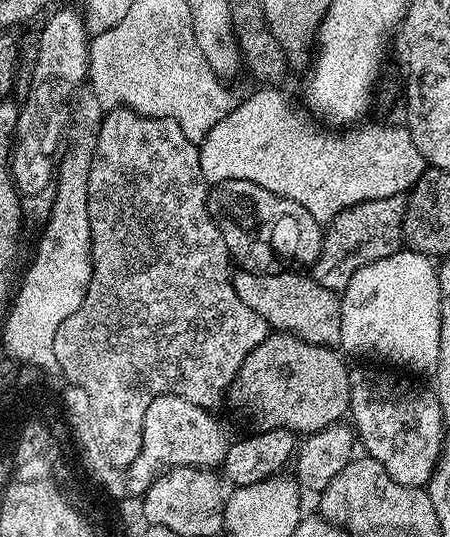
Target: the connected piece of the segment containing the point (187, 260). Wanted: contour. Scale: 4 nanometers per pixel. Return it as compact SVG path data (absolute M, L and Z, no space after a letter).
M112 107L109 108L102 116L102 124L99 129L99 143L94 155L94 164L91 165L91 173L88 175L88 220L91 222L91 249L90 260L92 261L92 277L88 281L88 289L84 301L80 305L80 309L76 309L76 313L72 313L72 317L68 317L68 321L64 321L64 325L60 325L60 329L56 329L56 361L58 362L58 371L61 374L66 374L71 384L84 389L87 394L89 405L92 410L98 414L99 426L102 427L102 436L106 438L106 449L110 453L110 458L116 463L129 463L130 459L134 458L135 450L142 442L144 442L144 432L147 430L146 410L149 403L160 394L168 394L170 397L178 397L186 403L190 403L192 407L196 407L202 413L202 421L204 415L208 415L210 419L215 419L217 415L217 403L227 398L230 386L234 384L234 378L237 377L238 371L244 365L244 357L248 357L248 353L252 353L252 349L256 349L262 344L268 334L268 328L264 317L260 317L260 313L256 313L252 309L248 309L248 305L244 305L244 301L240 301L240 297L234 288L232 278L232 260L230 251L224 245L224 237L220 233L220 229L214 224L214 218L210 216L210 210L206 204L206 196L208 194L208 184L201 173L200 157L198 156L199 144L193 143L188 137L184 137L184 133L180 129L180 125L176 125L171 119L153 119L147 115L137 115L130 107Z

